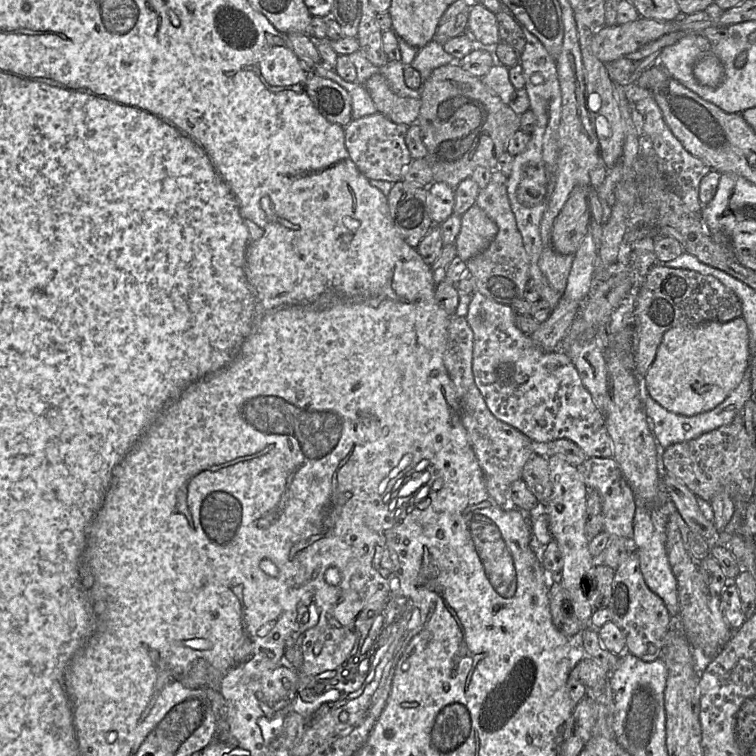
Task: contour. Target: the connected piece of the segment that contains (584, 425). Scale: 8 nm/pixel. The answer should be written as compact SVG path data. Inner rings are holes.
M473 291L468 313L465 316L473 332L472 371L475 384L491 413L534 442L548 443L568 439L579 446L587 458L613 458L612 440L606 428L604 414L596 406L591 394L583 385L577 369L567 352L558 349L545 351L530 335L515 325L516 313L510 305L490 300Z

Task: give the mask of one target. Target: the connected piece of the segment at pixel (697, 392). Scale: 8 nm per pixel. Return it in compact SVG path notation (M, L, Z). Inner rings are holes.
M745 320L704 321L694 325L679 325L665 332L656 357L644 377L648 394L669 412L694 416L720 404L741 382L749 362L749 334Z

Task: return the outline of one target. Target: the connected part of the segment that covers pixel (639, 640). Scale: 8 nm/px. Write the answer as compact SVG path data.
M634 549L615 571L608 608L612 613L612 622L625 634L626 652L647 663L659 659L670 630L670 615L663 600L646 585Z

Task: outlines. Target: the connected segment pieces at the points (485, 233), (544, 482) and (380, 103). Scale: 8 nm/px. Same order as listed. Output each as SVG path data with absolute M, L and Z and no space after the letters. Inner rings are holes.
M476 204L461 216L461 229L456 238L456 256L467 262L485 250L498 232L496 223Z
M534 453L523 468L522 479L540 506L545 506L552 494L548 459Z
M380 74L369 77L364 88L369 93L379 113L397 124L409 126L416 123L421 106L420 98L396 95L390 89L386 79Z

